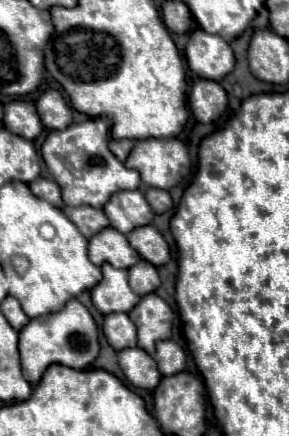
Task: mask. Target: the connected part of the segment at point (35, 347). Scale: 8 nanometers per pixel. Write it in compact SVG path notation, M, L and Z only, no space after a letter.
M70 299L66 307L58 313L30 319L30 323L18 333L18 351L20 351L22 375L26 377L28 383L32 383L32 387L38 385L42 373L52 363L60 363L72 369L84 369L100 353L96 321L78 299Z

